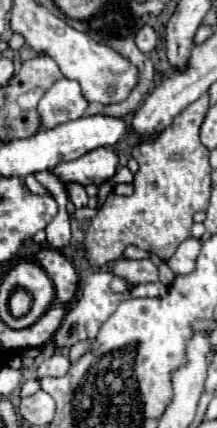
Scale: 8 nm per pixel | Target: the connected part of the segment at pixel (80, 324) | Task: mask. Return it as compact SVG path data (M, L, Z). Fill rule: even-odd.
M93 272L83 288L83 296L63 320L63 348L71 348L75 342L95 338L103 322L117 310L123 294L111 294L111 272Z

